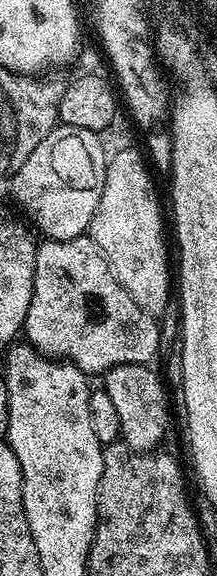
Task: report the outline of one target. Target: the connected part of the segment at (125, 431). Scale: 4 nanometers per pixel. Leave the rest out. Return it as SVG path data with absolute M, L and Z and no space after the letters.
M148 364L116 365L103 377L103 387L119 411L121 437L125 444L138 451L153 451L169 429L169 405L165 402L165 389L161 381L149 370Z

